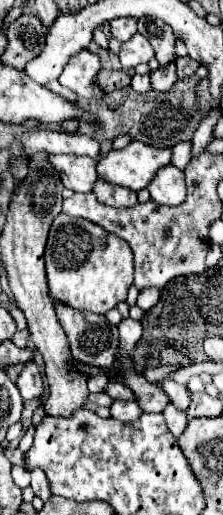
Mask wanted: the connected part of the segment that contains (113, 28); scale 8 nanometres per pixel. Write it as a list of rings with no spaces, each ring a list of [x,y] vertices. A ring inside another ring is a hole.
[[[116,18],[110,22],[110,34],[118,42],[126,42],[136,34],[136,18]]]

